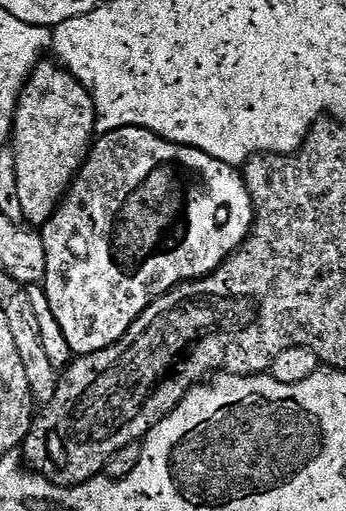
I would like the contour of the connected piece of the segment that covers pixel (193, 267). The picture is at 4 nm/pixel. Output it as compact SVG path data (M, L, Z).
M129 127L101 133L93 143L86 163L78 171L73 184L63 196L58 209L54 211L54 217L40 228L46 259L44 287L48 294L48 306L52 306L52 314L56 322L60 322L60 330L64 330L64 338L68 342L71 353L75 357L87 356L112 346L117 340L122 340L132 326L132 322L140 318L142 311L153 300L158 300L164 293L171 292L185 281L200 280L204 276L213 274L246 241L246 237L250 234L250 227L253 225L254 202L250 197L250 191L246 188L243 173L235 165L220 162L204 154L204 150L196 150L171 140L164 140L147 128Z

